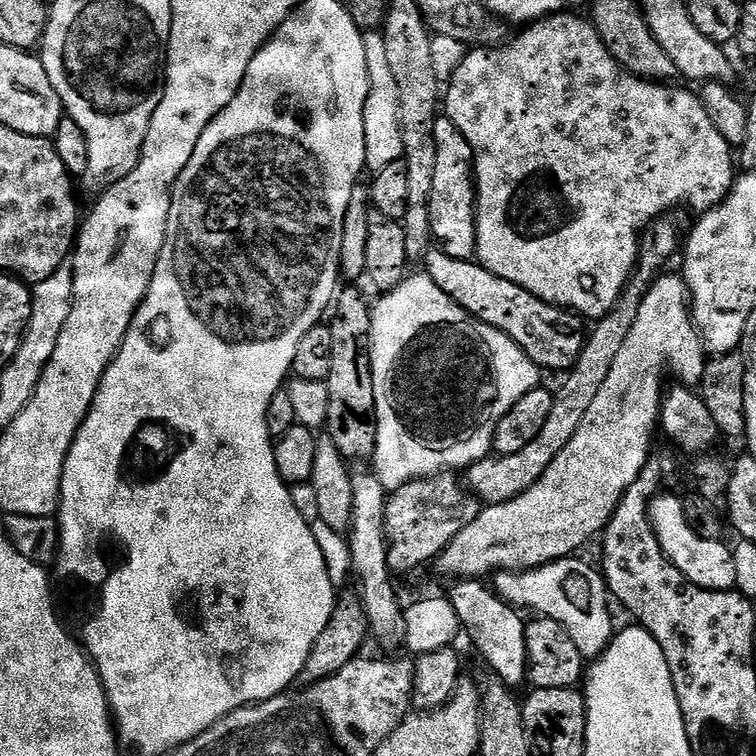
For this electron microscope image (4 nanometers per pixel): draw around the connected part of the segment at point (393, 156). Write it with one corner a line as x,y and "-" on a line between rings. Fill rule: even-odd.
370,32
365,35
368,80
371,82
367,94
364,125
366,126
366,162
365,169
375,174
386,170
390,162
404,159
402,130
398,118
398,88
394,74
391,73
390,61
387,59
386,44
383,35

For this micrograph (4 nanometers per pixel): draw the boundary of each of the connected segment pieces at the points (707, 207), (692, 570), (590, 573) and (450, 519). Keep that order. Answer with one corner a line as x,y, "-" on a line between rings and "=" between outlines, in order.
553,14
553,15
550,15
550,16
546,16
546,17
544,17
544,19
542,19
542,20
538,20
538,21
535,21
535,22
532,22
532,23
529,23
529,24
528,24
528,25
527,25
527,27
525,27
525,28
524,28
524,29
523,29
523,31
521,31
521,32
524,32
524,31
525,31
525,32
524,32
524,33
522,33
522,34
521,34
521,36
516,36
516,35
513,35
513,36
512,36
512,37
511,37
511,39
509,39
509,40
508,40
508,41
507,41
507,42
505,42
505,43
503,43
503,44
497,44
497,45
495,45
495,46
476,46
476,47
473,47
473,48
472,48
472,49
471,49
471,51
469,51
469,52
472,52
472,53
470,53
470,54
469,54
469,56
468,56
468,57
466,57
466,58
465,58
465,60
464,60
464,61
462,61
462,62
461,62
461,64
460,64
460,61
459,61
459,63
457,63
457,64
456,64
456,65
455,65
455,67
453,67
453,69
452,69
452,79
451,79
451,80
449,80
449,81
447,81
447,84
446,84
446,91
445,91
445,92
444,92
444,93
443,93
443,96
442,96
442,108
443,108
443,111
444,111
444,112
445,112
445,113
446,113
446,115
447,115
447,116
448,116
448,117
449,117
449,118
450,118
450,122
454,122
454,126
458,126
458,130
462,130
462,138
466,138
466,142
470,142
470,146
471,146
471,147
472,147
472,162
473,162
473,165
474,165
474,179
475,179
475,181
476,181
476,255
475,255
475,259
476,259
476,260
477,260
477,261
478,261
478,263
479,263
479,264
480,264
480,265
482,265
482,267
483,267
483,268
485,268
485,269
486,269
486,270
490,270
490,271
491,271
491,272
493,272
493,274
495,274
495,276
497,276
497,277
498,277
498,278
506,278
506,282
514,282
514,286
522,286
522,290
530,290
530,294
534,294
534,295
535,295
535,296
537,296
537,297
538,297
538,299
540,299
540,300
544,300
544,301
545,301
545,302
547,302
547,304
557,304
557,305
558,305
558,307
559,307
559,308
566,308
566,309
568,309
568,311
569,311
569,312
575,312
575,313
576,313
576,315
578,315
578,316
583,316
583,317
585,317
585,318
587,318
587,319
588,319
588,320
589,320
589,321
592,321
592,322
595,322
595,321
597,321
597,320
599,320
599,319
600,319
600,317
601,317
601,316
606,316
606,315
608,315
608,313
609,313
609,312
611,312
611,311
612,311
612,309
613,309
613,308
615,308
615,307
616,307
616,305
617,305
617,304
619,304
619,302
620,302
620,297
621,297
621,295
622,295
622,293
623,293
623,291
624,291
624,289
625,289
625,287
626,287
626,285
627,285
627,283
628,283
628,281
629,281
629,279
630,279
630,277
631,277
631,275
632,275
632,273
633,273
633,271
634,271
634,269
635,269
635,267
636,267
636,265
637,265
637,263
638,263
638,241
639,241
639,240
640,240
640,239
641,239
641,237
643,237
643,236
644,236
644,235
645,235
645,232
646,232
646,229
647,229
647,228
648,228
648,227
649,227
649,226
651,226
651,225
653,225
653,224
655,224
655,223
656,223
656,221
657,221
657,220
659,220
659,219
661,219
661,218
664,218
664,217
667,217
667,216
668,216
668,215
669,215
669,213
671,213
671,212
668,212
668,211
670,211
670,210
671,210
671,208
676,208
676,207
678,207
678,206
679,206
679,204
681,204
681,206
682,206
682,207
684,207
684,208
693,208
693,210
694,210
694,211
696,211
696,214
703,214
703,213
706,213
706,212
711,212
711,211
712,211
712,209
714,209
714,208
717,208
717,207
718,207
718,206
719,206
719,204
722,204
722,203
724,203
724,199
726,199
726,197
728,197
728,196
729,196
729,195
730,195
730,193
731,193
731,192
732,192
732,186
733,186
733,184
735,184
735,182
736,182
736,178
737,178
737,175
738,175
738,168
737,168
737,165
736,165
736,164
735,164
735,163
734,163
734,149
733,149
733,147
732,147
732,145
731,145
731,144
728,144
728,143
727,143
727,142
726,142
726,138
722,138
722,134
718,134
718,130
717,130
717,128
716,128
716,127
715,127
715,126
714,126
714,122
710,122
710,114
706,114
706,110
705,110
705,109
704,109
704,107
703,107
703,106
702,106
702,102
701,102
701,101
700,101
700,97
699,97
699,95
697,95
697,93
696,93
696,92
695,92
695,91
693,91
693,92
687,92
687,90
686,90
686,89
684,89
684,88
672,88
672,87
676,87
676,86
669,86
669,85
668,85
668,84
667,84
667,83
664,83
664,82
653,82
653,81
650,81
650,80
639,80
639,78
638,78
638,77
637,77
637,76
635,76
635,75
634,75
634,74
630,74
630,73
629,73
629,72
627,72
627,71
626,71
626,69
625,69
625,68
623,68
623,67
622,67
622,66
621,66
621,65
620,65
620,64
619,64
619,62
618,62
618,61
616,61
616,60
615,60
615,58
614,58
614,57
613,57
613,56
612,56
612,55
611,55
611,54
610,54
610,50
606,50
606,46
605,46
605,45
604,45
604,43
603,43
603,42
602,42
602,38
601,38
601,37
600,37
600,35
599,35
599,34
598,34
598,33
597,33
597,32
596,32
596,27
594,27
594,26
593,26
593,24
591,24
591,23
590,23
590,22
589,22
589,21
588,21
588,20
587,20
587,19
585,19
585,17
584,17
584,20
583,20
583,18
582,18
582,17
580,17
580,14
572,14
572,15
576,15
576,16
564,16
564,15
565,15
565,14
=
678,495
653,497
650,505
652,529
670,563
684,575
694,586
711,592
727,592
735,589
734,554
724,540
702,538
688,525
683,499
=
580,558
556,560
553,564
543,564
540,568
529,568
522,572
495,573
494,591
517,610
529,608
532,614
561,624
585,661
591,662
597,660
612,641
613,605
603,575
597,569
595,572
586,561
576,559
=
441,474
438,476
425,476
422,480
412,480
402,486
388,497
386,506
386,534
388,535
388,566
393,573
412,572
423,564
428,564
437,559
444,547
449,544
474,518
478,518
482,507
481,501
467,487
455,480
455,475

